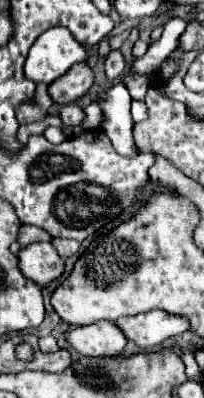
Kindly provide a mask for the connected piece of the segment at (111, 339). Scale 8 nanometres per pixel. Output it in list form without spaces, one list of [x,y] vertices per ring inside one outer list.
[[[98,321],[70,331],[68,343],[88,357],[120,357],[126,347],[126,337],[112,321]]]

